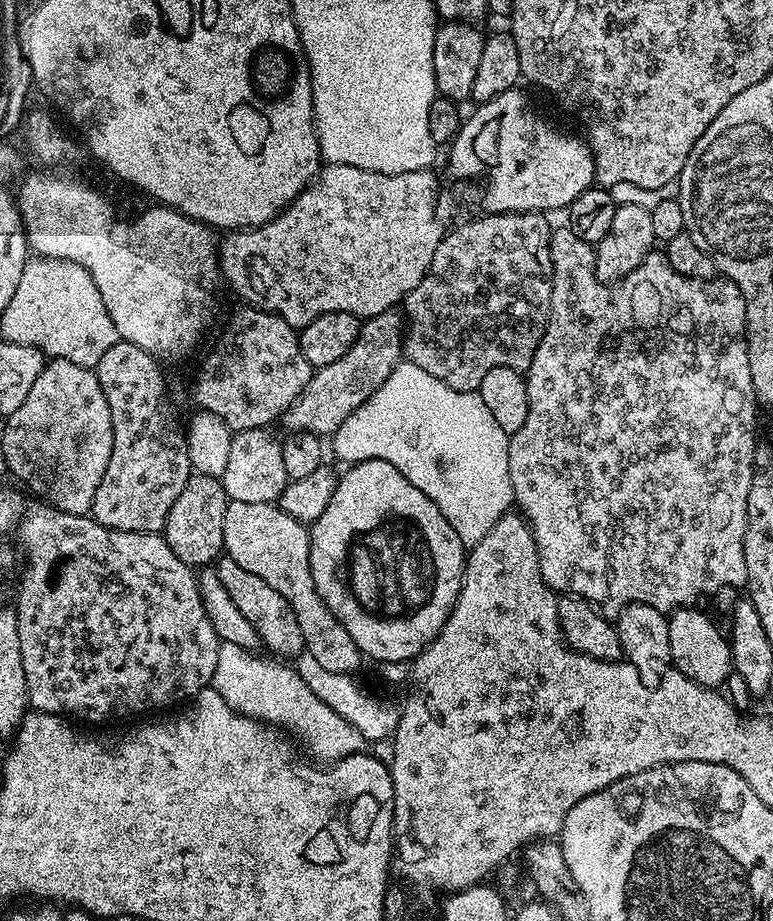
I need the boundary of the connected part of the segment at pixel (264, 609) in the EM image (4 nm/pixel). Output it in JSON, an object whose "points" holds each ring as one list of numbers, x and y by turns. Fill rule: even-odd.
{"points":[[229,558,221,559,215,565,215,569,218,578,222,578,222,586,226,586,234,606,242,610,242,618,246,618,246,622,254,626,254,630,260,635,261,645,265,649,268,647,273,652,269,652,273,657,296,658,305,651,301,627,298,626,298,621,294,618,294,611,286,598,278,594,269,583,258,578,257,574,250,574]]}

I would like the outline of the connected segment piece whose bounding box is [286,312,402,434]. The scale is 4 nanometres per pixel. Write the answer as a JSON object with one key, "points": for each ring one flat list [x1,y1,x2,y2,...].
{"points":[[383,312,377,316,369,316,360,325,360,333,354,342,354,346,338,358,338,362,330,362,330,366,315,369,312,373,312,381,306,386,306,390,293,402,287,410,286,421,292,427,293,433,310,432,313,434,328,434,340,427,347,416,355,408,364,403,380,383,394,371,396,365,402,360,402,324,395,320,392,312]]}

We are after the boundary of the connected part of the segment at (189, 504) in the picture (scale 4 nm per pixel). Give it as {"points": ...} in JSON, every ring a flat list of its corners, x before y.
{"points":[[193,474,186,482,182,494,178,494,174,506,170,506,170,514,162,529,164,540,183,564,208,566,225,551,223,531,228,504,224,485,217,477]]}

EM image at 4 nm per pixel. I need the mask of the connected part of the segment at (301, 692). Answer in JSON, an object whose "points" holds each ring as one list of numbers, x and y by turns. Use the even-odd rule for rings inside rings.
{"points":[[221,643,218,666,214,666,211,687,222,694,222,698,235,712,241,712,265,726,281,724,286,731,308,740,307,755,313,761,335,762,365,751,366,741,363,734,326,702,322,702,299,677,295,667,288,665,287,668,284,665,287,663,267,659,263,660,256,652,247,652,237,644]]}

